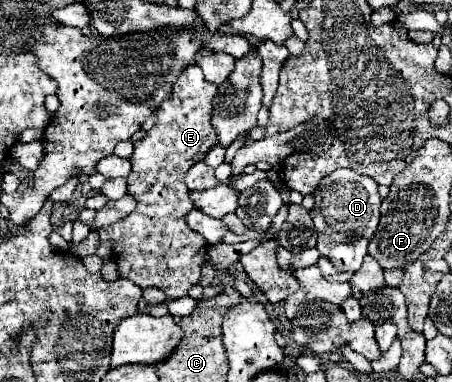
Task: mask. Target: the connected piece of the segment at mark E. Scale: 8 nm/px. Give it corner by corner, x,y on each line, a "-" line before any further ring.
197,64
183,70
173,86
171,98
167,98
157,110
157,124
145,138
135,142
135,152
129,158
133,170
127,184
131,184
129,194
137,196
135,212
109,228
97,230
101,242
111,242
119,278
127,278
143,290
160,288
168,300
187,295
191,286
199,284
201,266
207,256
207,242
185,222
187,212
195,208
185,186
185,174
217,144
211,126
215,94
217,86
203,78

